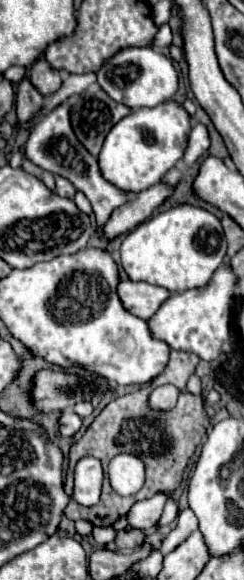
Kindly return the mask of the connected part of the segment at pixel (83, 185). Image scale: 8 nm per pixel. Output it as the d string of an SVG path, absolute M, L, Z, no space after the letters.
M58 105L54 111L50 111L46 117L42 117L34 129L30 131L30 137L24 145L24 155L38 167L54 173L54 175L60 175L64 179L68 179L78 191L82 191L88 201L92 203L92 209L94 209L94 215L96 215L96 221L98 221L98 227L102 227L108 217L112 215L112 211L116 207L120 207L126 197L122 191L118 191L112 183L108 183L102 175L100 175L100 169L98 169L98 161L84 149L84 145L76 139L74 131L72 131L72 125L70 125L70 107L68 105Z

